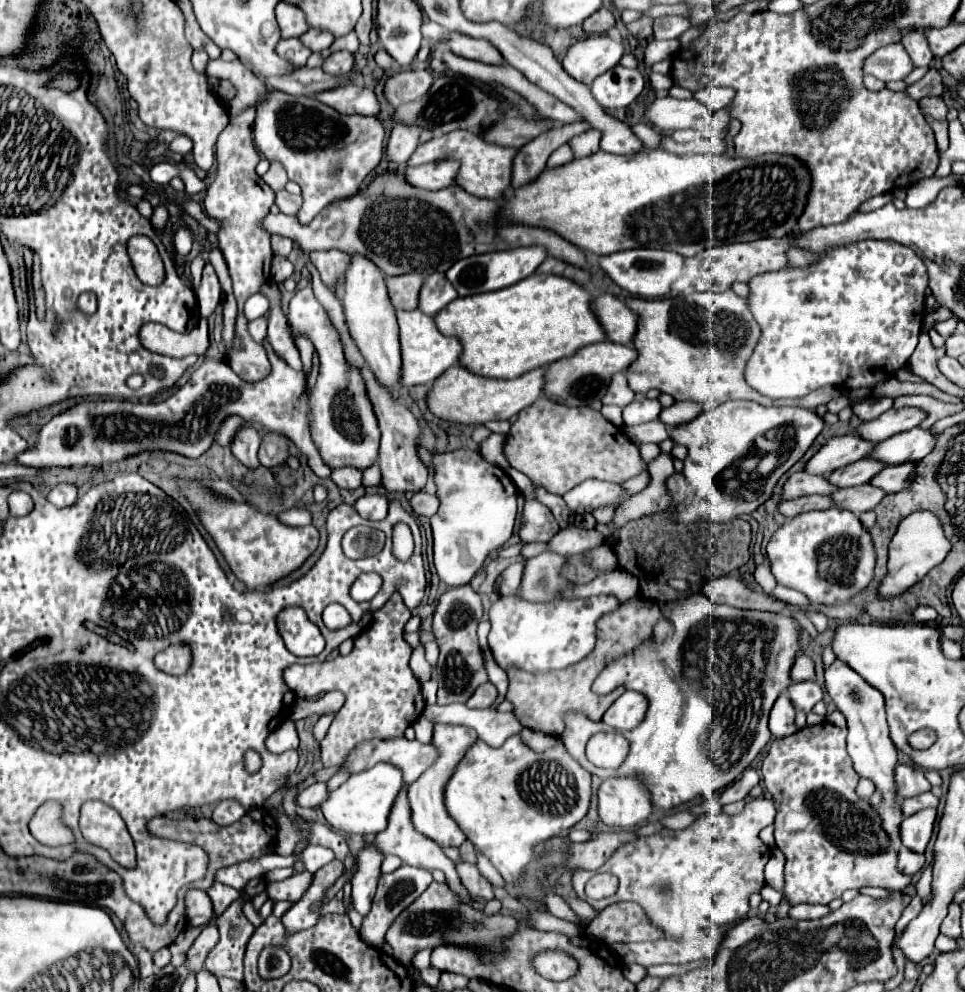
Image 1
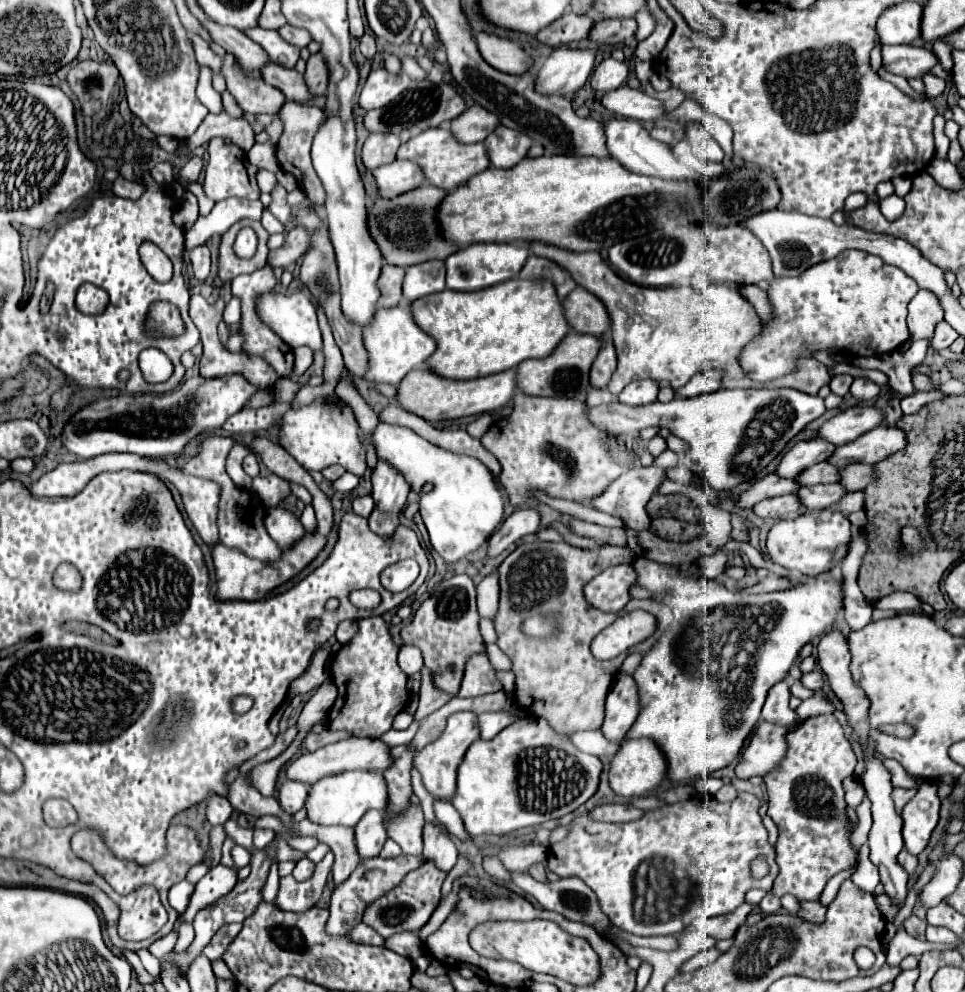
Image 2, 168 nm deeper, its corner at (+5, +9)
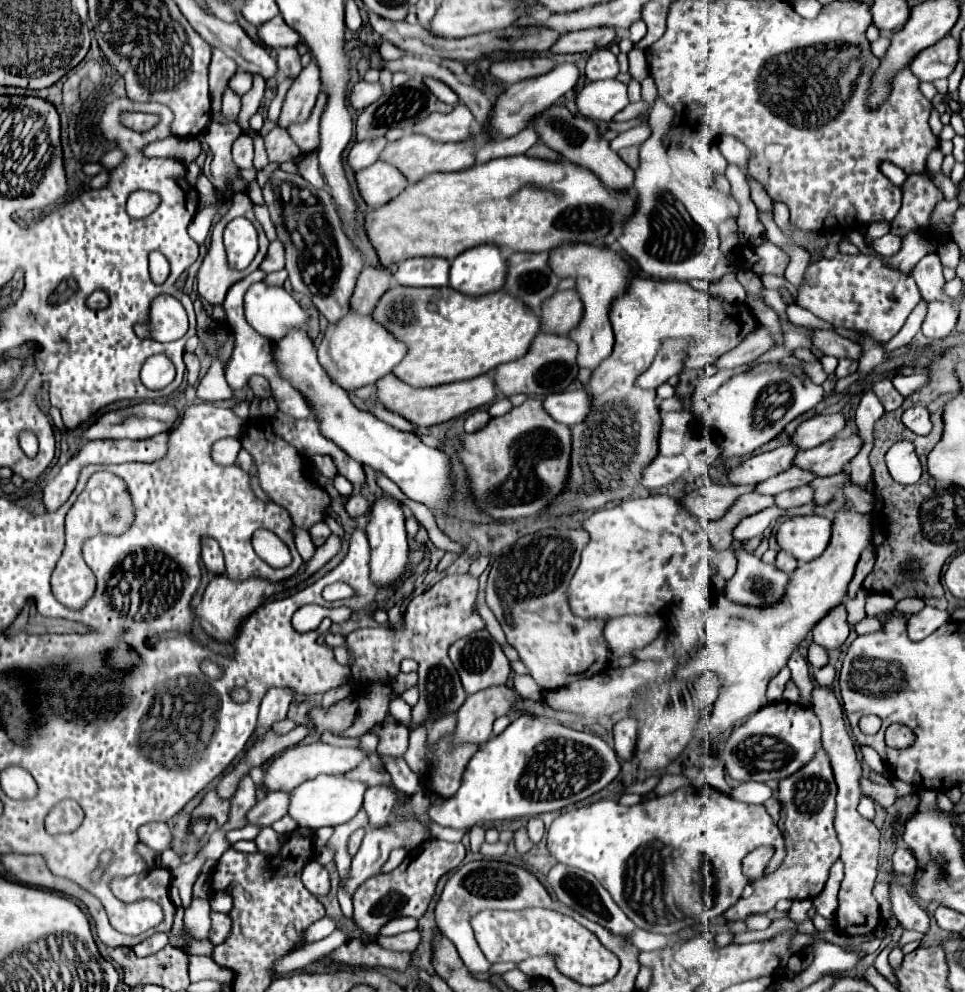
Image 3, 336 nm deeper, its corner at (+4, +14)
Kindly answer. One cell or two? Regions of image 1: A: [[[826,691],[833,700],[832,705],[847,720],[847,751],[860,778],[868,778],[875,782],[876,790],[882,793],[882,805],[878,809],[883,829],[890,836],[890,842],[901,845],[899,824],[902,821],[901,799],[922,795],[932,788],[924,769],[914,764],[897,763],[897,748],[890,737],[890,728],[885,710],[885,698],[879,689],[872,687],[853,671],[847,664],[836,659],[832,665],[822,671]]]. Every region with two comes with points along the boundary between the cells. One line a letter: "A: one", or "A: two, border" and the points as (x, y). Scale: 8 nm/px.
A: two, border (898, 763), (893, 771), (893, 777), (895, 792), (900, 799)

